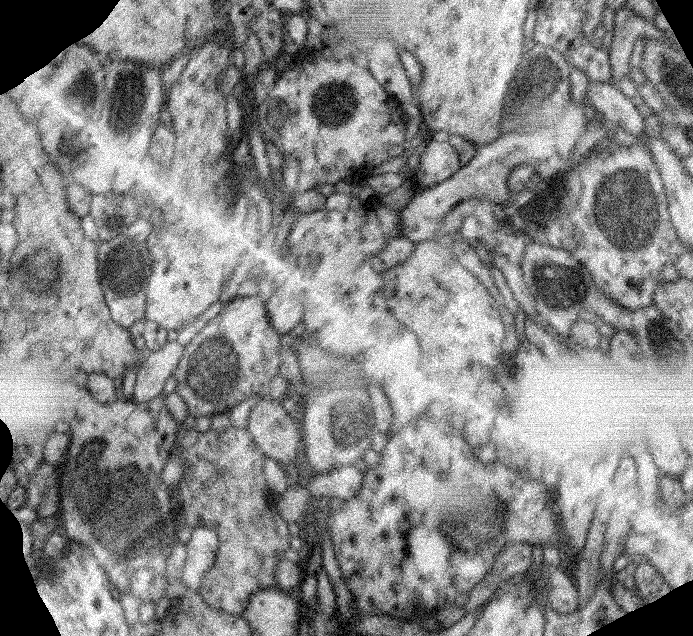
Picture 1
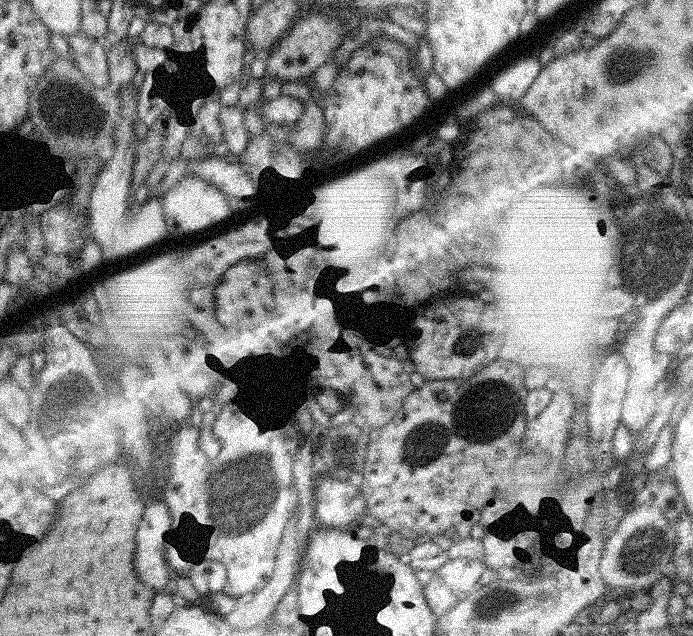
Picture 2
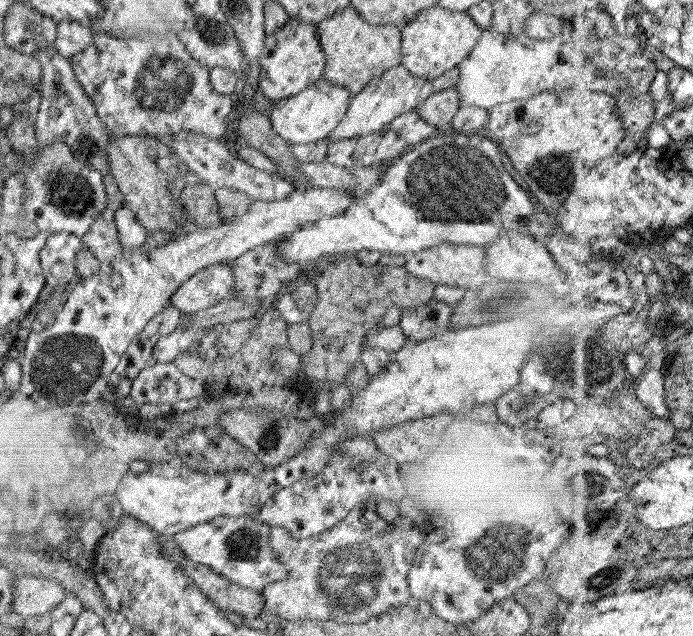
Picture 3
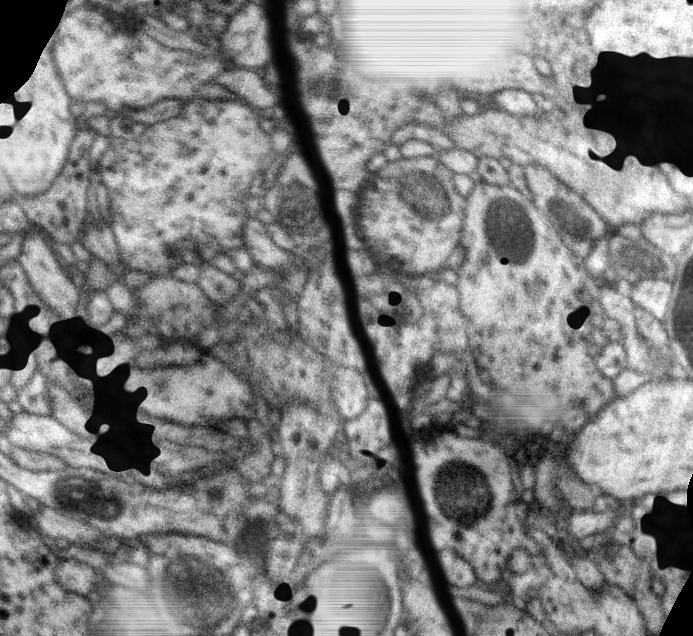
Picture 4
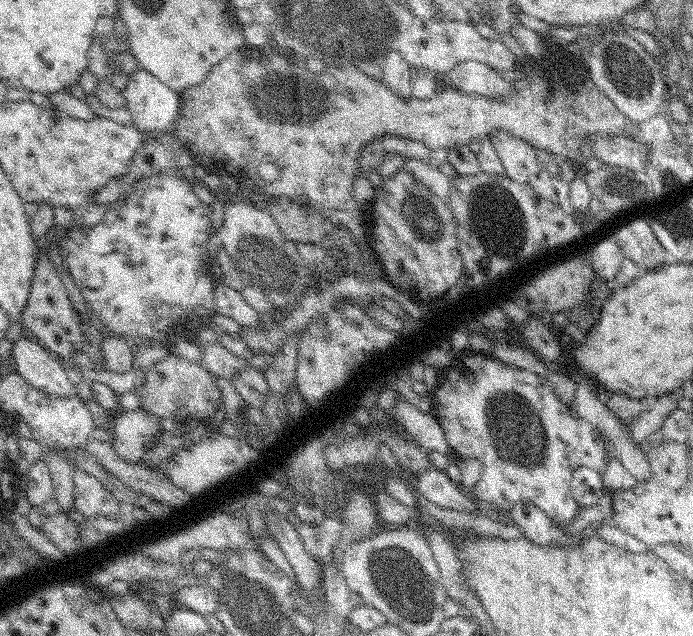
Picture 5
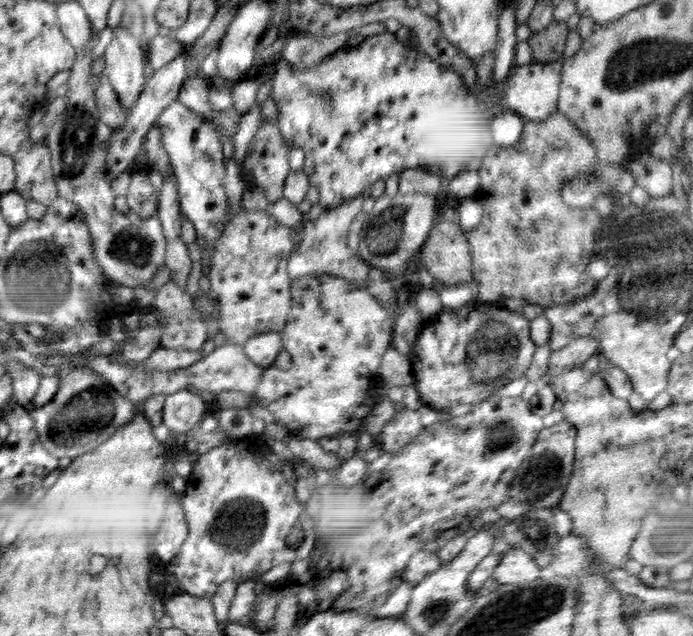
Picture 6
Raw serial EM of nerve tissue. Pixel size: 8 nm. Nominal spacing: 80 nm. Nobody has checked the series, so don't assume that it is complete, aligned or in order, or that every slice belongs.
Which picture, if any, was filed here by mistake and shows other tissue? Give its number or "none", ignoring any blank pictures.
3

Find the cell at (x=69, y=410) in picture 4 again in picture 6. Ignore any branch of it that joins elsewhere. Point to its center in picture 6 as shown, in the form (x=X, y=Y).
(x=164, y=88)

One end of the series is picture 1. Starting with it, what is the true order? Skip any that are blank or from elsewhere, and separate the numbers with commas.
1, 6, 4, 5, 2

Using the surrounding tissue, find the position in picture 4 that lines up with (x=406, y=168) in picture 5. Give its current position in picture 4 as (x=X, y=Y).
(x=430, y=159)

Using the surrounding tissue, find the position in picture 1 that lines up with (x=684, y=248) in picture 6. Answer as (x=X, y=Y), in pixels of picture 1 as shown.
(x=101, y=533)

